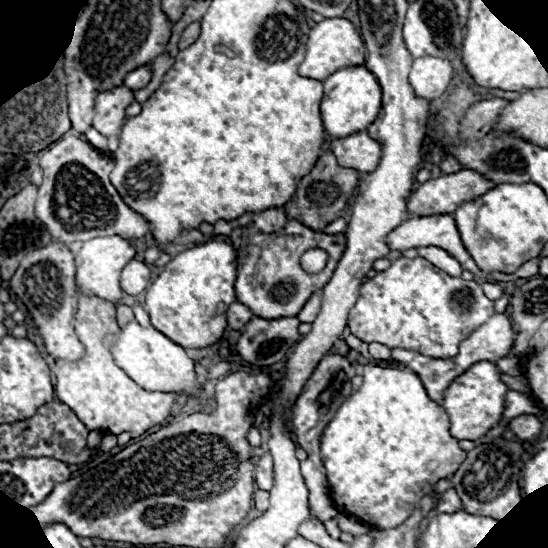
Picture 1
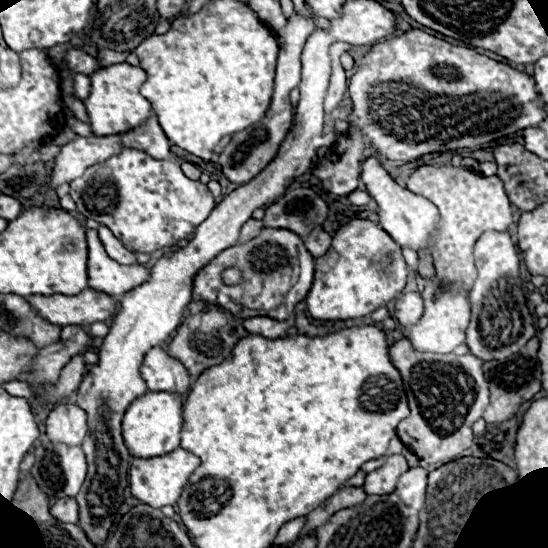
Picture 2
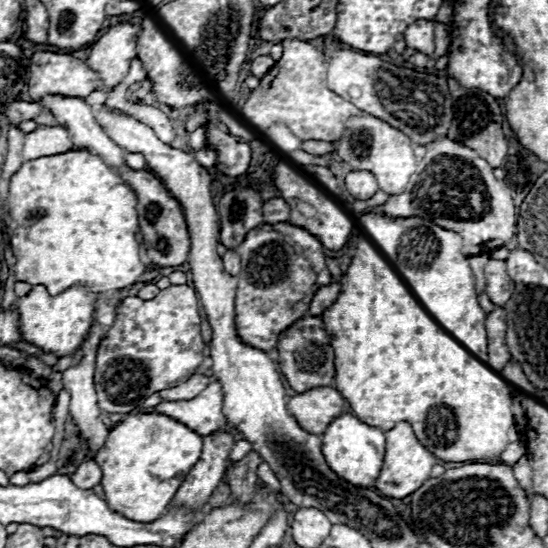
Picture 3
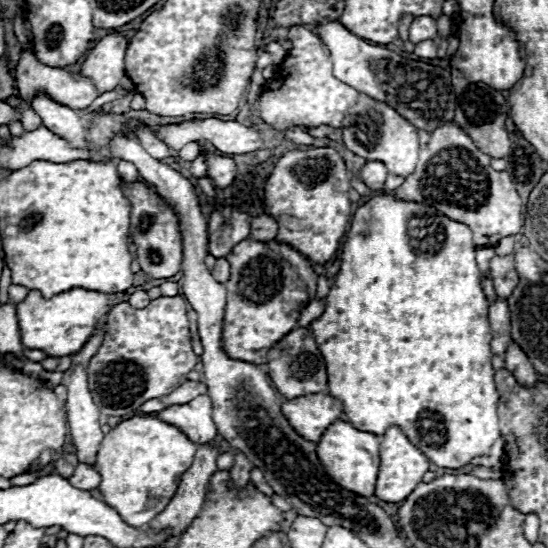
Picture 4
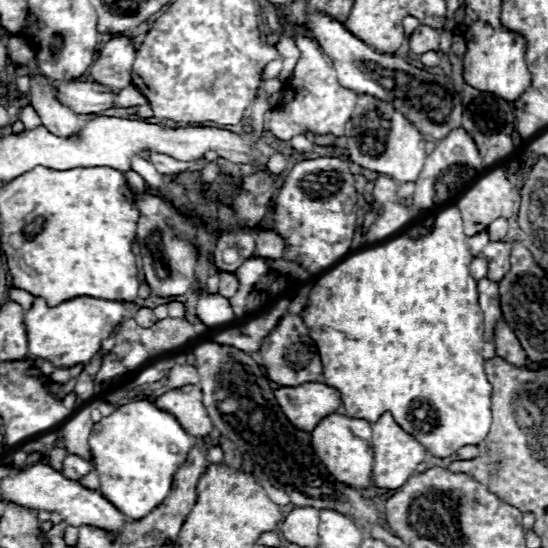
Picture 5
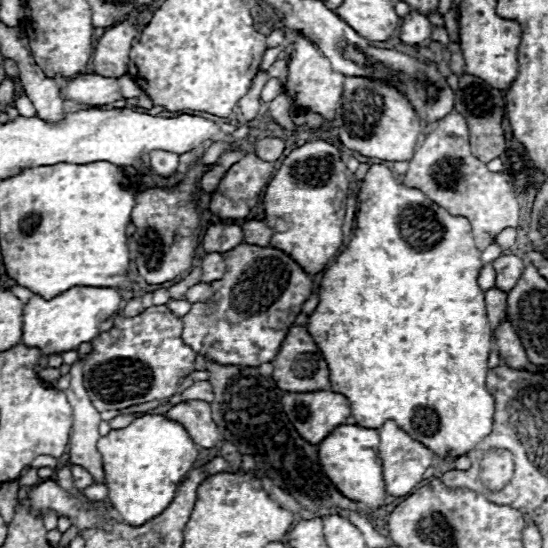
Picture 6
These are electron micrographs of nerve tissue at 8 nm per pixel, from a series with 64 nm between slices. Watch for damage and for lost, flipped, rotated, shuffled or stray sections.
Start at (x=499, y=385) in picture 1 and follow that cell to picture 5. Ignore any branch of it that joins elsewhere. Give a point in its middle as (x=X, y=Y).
(x=71, y=334)

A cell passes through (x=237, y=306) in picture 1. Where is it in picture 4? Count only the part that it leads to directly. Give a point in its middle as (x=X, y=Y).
(x=264, y=228)

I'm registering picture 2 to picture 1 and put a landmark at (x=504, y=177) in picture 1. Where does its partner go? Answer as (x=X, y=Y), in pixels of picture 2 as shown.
(x=27, y=306)

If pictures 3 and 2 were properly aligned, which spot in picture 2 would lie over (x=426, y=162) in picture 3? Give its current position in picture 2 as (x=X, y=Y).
(x=456, y=355)

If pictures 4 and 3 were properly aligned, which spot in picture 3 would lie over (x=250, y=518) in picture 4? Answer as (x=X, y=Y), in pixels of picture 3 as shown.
(x=256, y=511)

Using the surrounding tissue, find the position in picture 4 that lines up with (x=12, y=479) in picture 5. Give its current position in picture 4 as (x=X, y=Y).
(x=20, y=492)

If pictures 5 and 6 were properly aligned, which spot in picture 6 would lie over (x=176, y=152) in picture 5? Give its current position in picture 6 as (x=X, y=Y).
(x=170, y=143)

